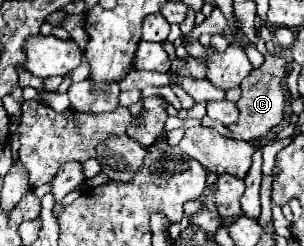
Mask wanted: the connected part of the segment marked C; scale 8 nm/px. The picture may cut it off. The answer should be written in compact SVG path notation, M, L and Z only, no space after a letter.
M267 54L263 66L257 70L251 70L251 74L241 82L241 98L237 100L239 108L239 120L229 126L233 136L237 140L257 140L265 136L273 126L277 126L283 120L283 108L287 104L287 88L285 88L285 78L287 78L287 60L281 56Z

